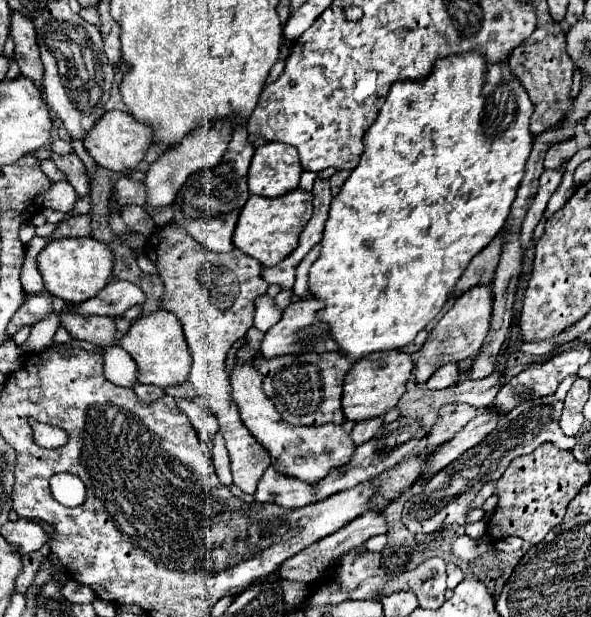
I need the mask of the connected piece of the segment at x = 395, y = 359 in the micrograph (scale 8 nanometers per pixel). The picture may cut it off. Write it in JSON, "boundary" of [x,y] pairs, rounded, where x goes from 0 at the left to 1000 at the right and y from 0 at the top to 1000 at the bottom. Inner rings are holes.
{"boundary":[[[640,569],[599,588],[599,595],[585,608],[582,637],[579,637],[579,663],[585,679],[609,686],[619,679],[646,676],[660,663],[667,663],[673,647],[687,634],[687,621],[697,611],[697,598],[701,598],[697,579],[684,569]]]}

